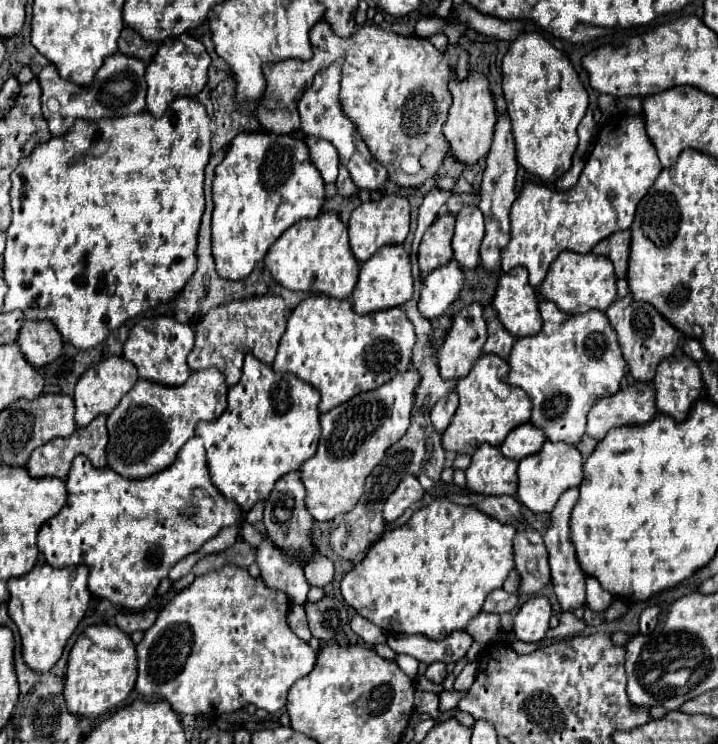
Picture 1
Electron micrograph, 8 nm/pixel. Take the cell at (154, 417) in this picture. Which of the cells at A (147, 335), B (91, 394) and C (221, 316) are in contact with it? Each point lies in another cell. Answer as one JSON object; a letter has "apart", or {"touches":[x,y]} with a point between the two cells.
{"A":{"touches":[166,385]},"B":{"touches":[122,397]},"C":{"touches":[218,371]}}

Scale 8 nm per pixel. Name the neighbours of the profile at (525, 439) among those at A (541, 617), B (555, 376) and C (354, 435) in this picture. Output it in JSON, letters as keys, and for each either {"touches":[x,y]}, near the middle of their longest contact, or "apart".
{"A":"apart","B":{"touches":[538,429]},"C":"apart"}

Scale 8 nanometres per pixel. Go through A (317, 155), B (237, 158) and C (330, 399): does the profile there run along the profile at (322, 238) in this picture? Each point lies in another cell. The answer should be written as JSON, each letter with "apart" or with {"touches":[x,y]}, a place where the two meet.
{"A":"apart","B":{"touches":[285,231]},"C":{"touches":[330,297]}}

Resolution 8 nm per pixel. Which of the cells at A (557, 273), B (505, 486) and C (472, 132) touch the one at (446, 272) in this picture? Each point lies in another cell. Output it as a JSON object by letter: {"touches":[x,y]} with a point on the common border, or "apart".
{"A":"apart","B":"apart","C":"apart"}

